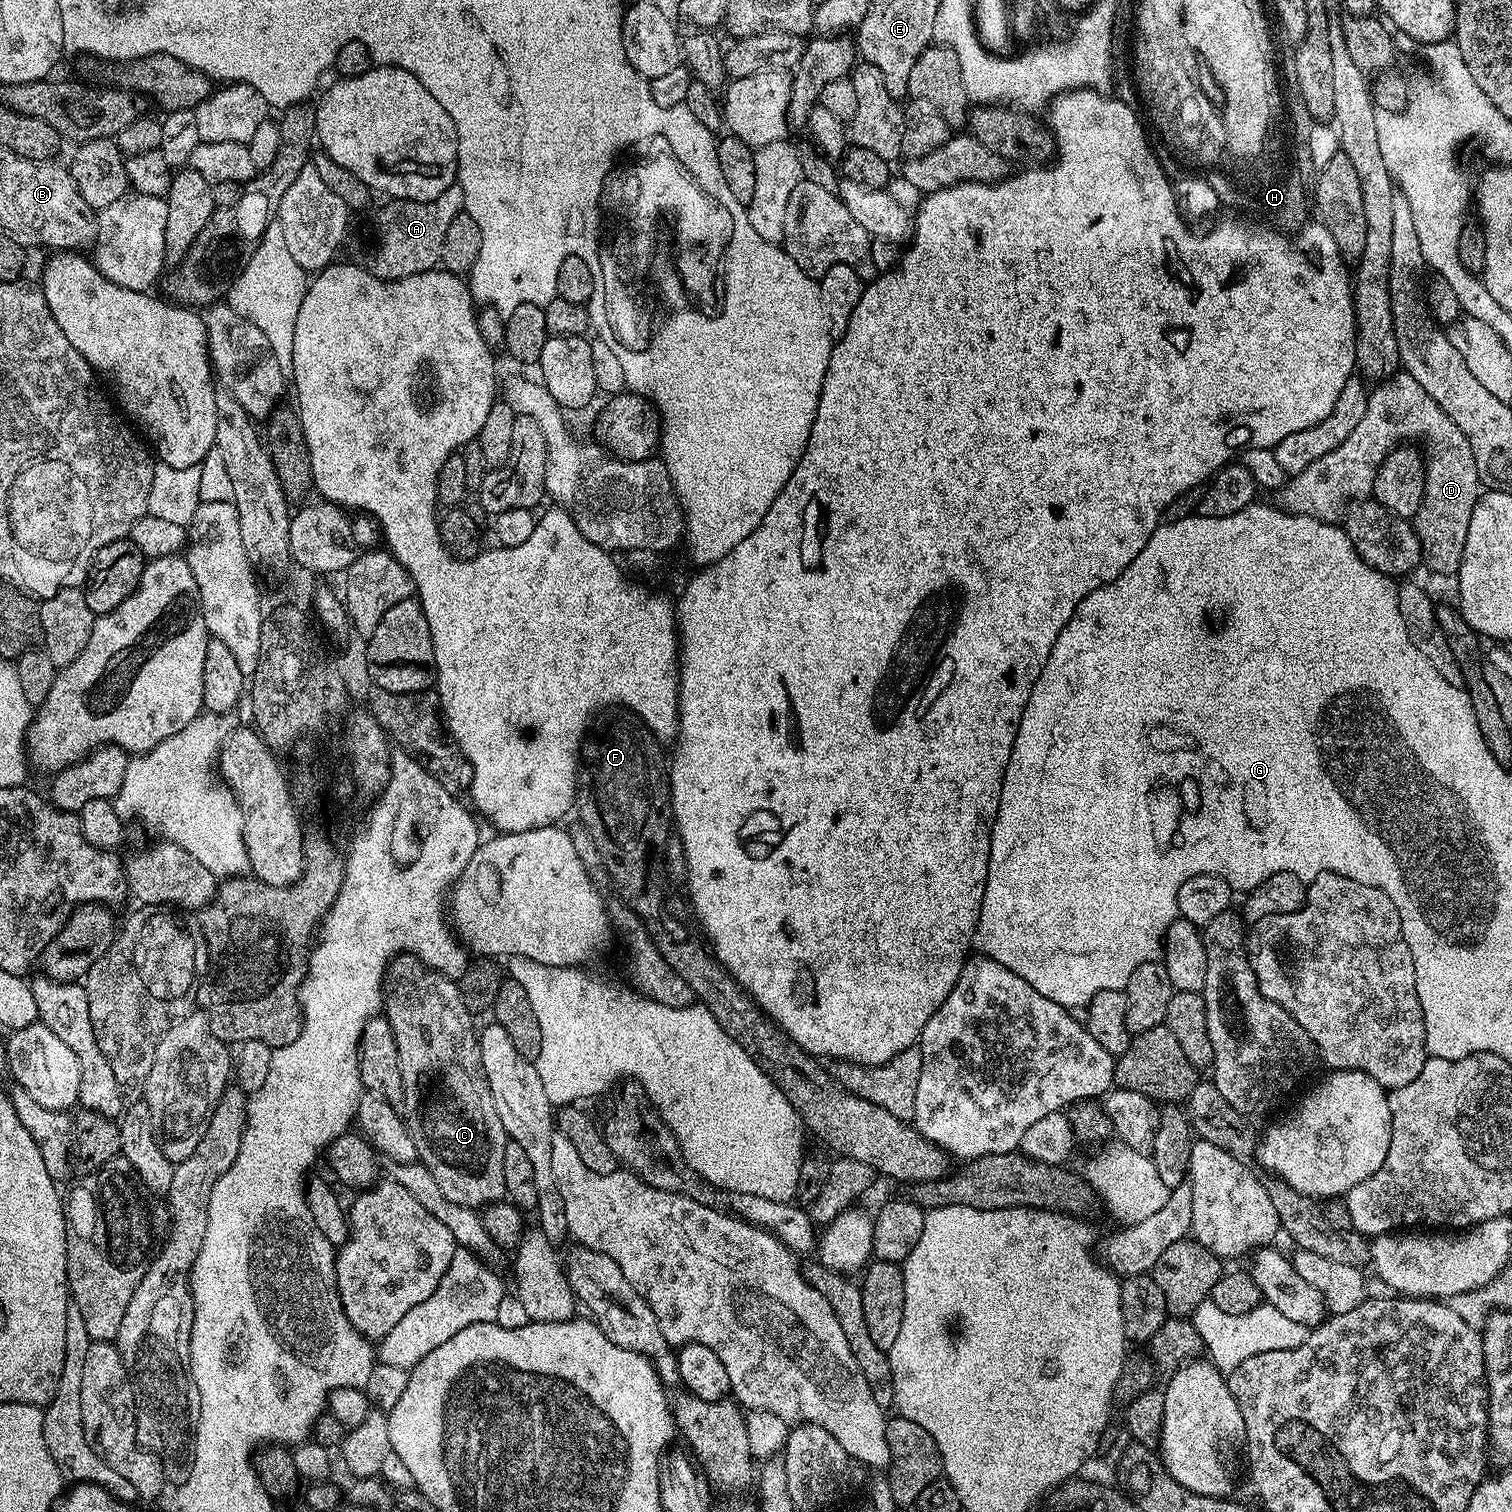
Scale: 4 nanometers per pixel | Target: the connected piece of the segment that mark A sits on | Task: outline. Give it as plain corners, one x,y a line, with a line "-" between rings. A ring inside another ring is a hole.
454,183
433,200
387,201
388,205
376,216
376,249
372,252
371,267
392,268
391,279
406,278
410,274
429,272
440,264
442,238
456,215
464,211
464,195
459,183

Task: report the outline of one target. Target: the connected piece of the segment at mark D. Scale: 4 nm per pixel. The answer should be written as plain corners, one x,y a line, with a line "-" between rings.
1403,370
1369,391
1366,415
1368,420
1408,420
1404,432
1412,432
1412,442
1423,440
1424,436
1424,501
1418,523
1422,560
1438,575
1455,577
1466,546
1466,530
1470,530
1470,514
1474,514
1476,500
1482,491
1482,477
1474,462
1474,450
1470,450
1470,442
1466,442
1466,434
1450,422
1438,402
1434,402
1410,373

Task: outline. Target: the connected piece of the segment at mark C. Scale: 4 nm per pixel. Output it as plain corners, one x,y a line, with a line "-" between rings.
401,954
388,961
388,970
384,978
384,1003
382,1005
383,1015
388,1017
390,1026
394,1030
394,1038
398,1042
398,1066
402,1074
402,1090
404,1099
402,1101
402,1115
407,1123
408,1131
412,1133
412,1141
416,1147
416,1155
419,1163
434,1174
438,1186
442,1186
442,1194
450,1198
450,1202
458,1202
458,1206
470,1206
480,1210
506,1196
506,1174
502,1170
502,1158
506,1158
506,1146
509,1139
506,1130
502,1126
502,1118
498,1118
498,1110
494,1110
494,1098
490,1094
490,1086
486,1082
486,1070
482,1066
482,1054
480,1053
480,1037
478,1035
478,1024
475,1024
473,1013
469,1012
466,1002
462,1002
459,983
451,975
445,974
435,967
426,966
418,957
411,954

